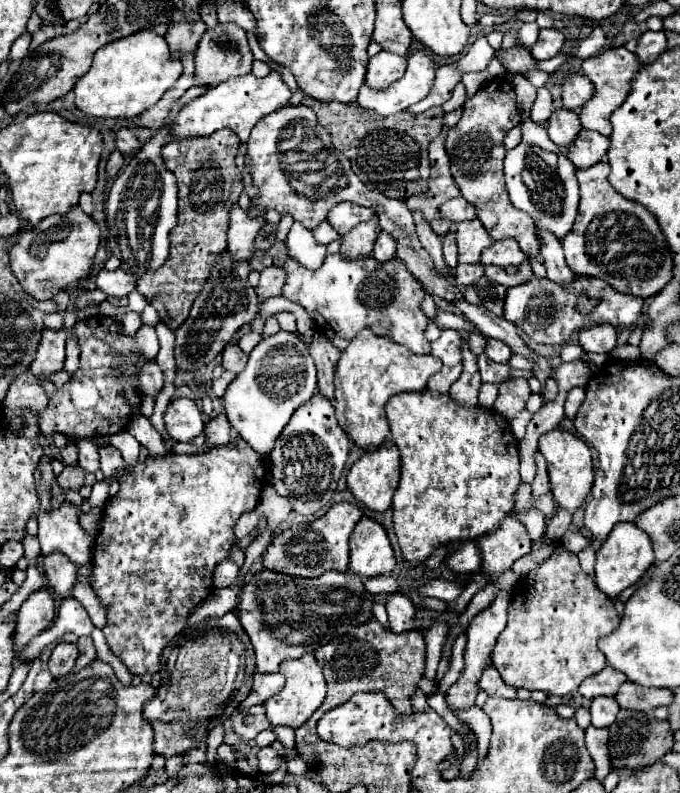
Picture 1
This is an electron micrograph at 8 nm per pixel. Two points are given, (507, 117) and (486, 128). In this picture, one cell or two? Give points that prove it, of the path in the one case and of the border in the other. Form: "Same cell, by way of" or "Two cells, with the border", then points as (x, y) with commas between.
Same cell, by way of (492, 113)

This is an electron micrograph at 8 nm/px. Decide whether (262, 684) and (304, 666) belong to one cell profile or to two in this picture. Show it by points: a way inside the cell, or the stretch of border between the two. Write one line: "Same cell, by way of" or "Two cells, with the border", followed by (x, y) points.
Two cells, with the border (264, 704), (268, 698), (274, 697), (277, 693), (280, 693), (281, 689), (283, 689), (283, 687), (285, 686), (286, 677), (281, 672), (279, 672)

